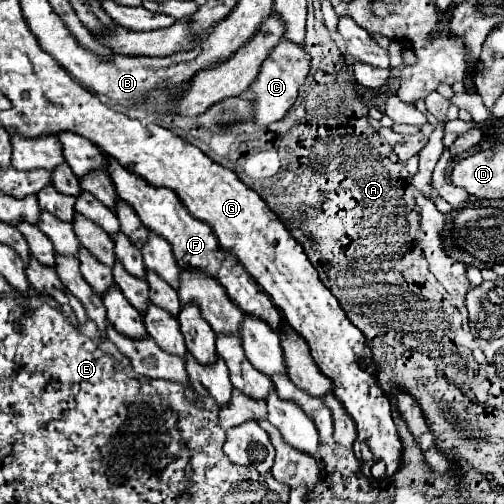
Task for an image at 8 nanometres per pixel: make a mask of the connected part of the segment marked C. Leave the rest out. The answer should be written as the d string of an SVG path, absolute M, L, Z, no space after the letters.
M280 42L272 48L270 56L262 62L262 68L256 76L256 82L252 82L250 92L254 92L254 124L268 126L272 122L278 122L284 118L288 108L298 98L298 88L306 80L310 68L310 54L304 50L304 46L292 46L292 42Z

